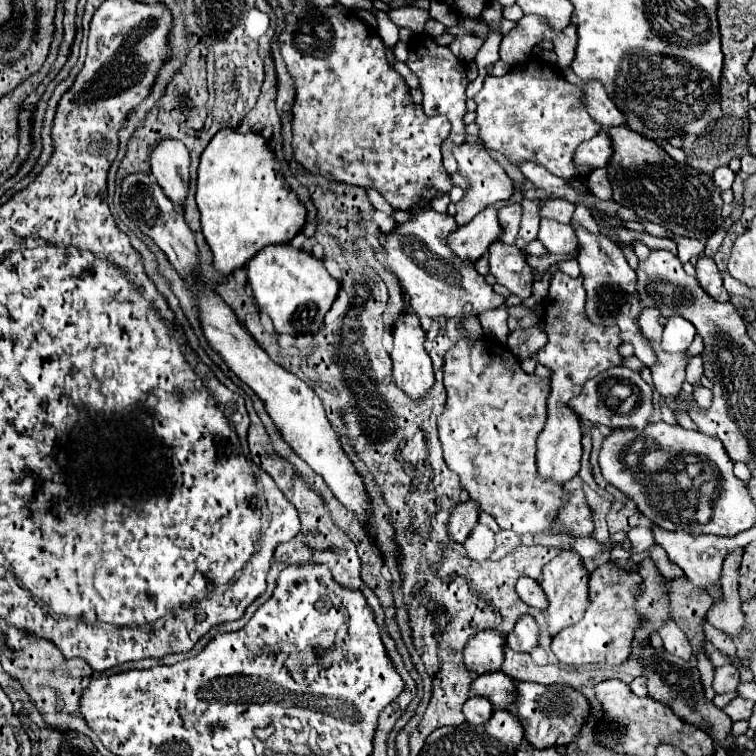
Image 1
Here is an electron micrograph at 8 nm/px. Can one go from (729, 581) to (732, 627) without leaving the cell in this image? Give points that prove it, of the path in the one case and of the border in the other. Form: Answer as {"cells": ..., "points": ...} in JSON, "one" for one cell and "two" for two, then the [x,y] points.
{"cells":"one","points":[[731,604]]}

